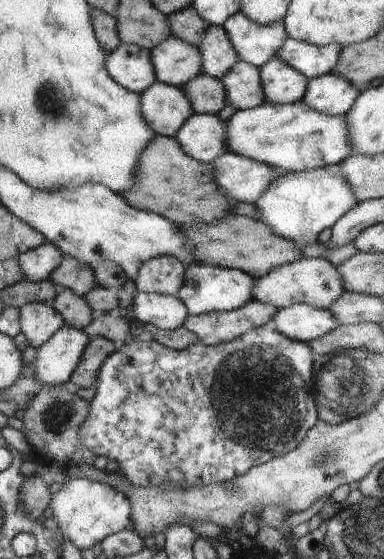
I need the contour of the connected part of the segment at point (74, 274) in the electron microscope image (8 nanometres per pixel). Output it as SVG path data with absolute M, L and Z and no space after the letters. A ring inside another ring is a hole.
M72 256L64 257L62 265L54 271L51 279L52 283L56 283L60 290L72 289L80 297L85 297L99 285L95 269Z

